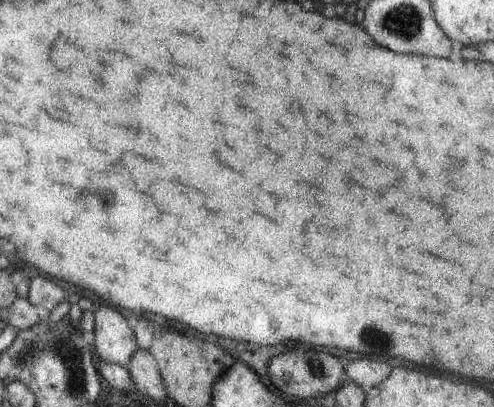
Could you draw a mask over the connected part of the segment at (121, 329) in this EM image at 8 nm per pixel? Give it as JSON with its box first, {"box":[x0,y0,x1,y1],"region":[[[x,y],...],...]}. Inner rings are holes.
{"box":[92,306,136,368],"region":[[[97,306],[92,311],[94,320],[92,350],[95,358],[103,359],[105,362],[124,366],[126,368],[127,361],[136,351],[136,342],[132,333],[129,321],[121,315],[117,310],[109,308],[109,306]]]}

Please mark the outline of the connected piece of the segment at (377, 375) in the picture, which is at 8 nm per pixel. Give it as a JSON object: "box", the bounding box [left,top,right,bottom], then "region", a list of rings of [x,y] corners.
{"box":[344,360,389,388],"region":[[[352,360],[344,369],[345,380],[358,384],[362,388],[377,386],[389,374],[389,364],[373,362],[373,360]]]}

